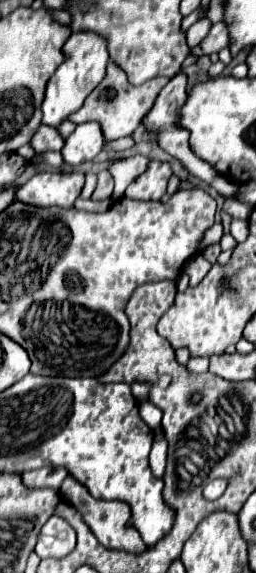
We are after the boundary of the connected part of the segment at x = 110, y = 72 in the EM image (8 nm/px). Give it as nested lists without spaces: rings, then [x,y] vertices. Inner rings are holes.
[[[111,61],[107,65],[107,75],[101,81],[101,85],[93,89],[93,93],[87,97],[87,101],[83,103],[83,107],[79,111],[69,115],[69,121],[77,123],[77,125],[87,123],[87,121],[97,121],[101,125],[105,143],[117,141],[121,137],[129,137],[141,125],[141,115],[145,115],[145,111],[149,111],[149,107],[153,107],[153,99],[157,99],[159,91],[167,85],[167,81],[169,81],[167,77],[157,77],[157,79],[151,79],[151,81],[135,87],[127,81],[125,71]]]

